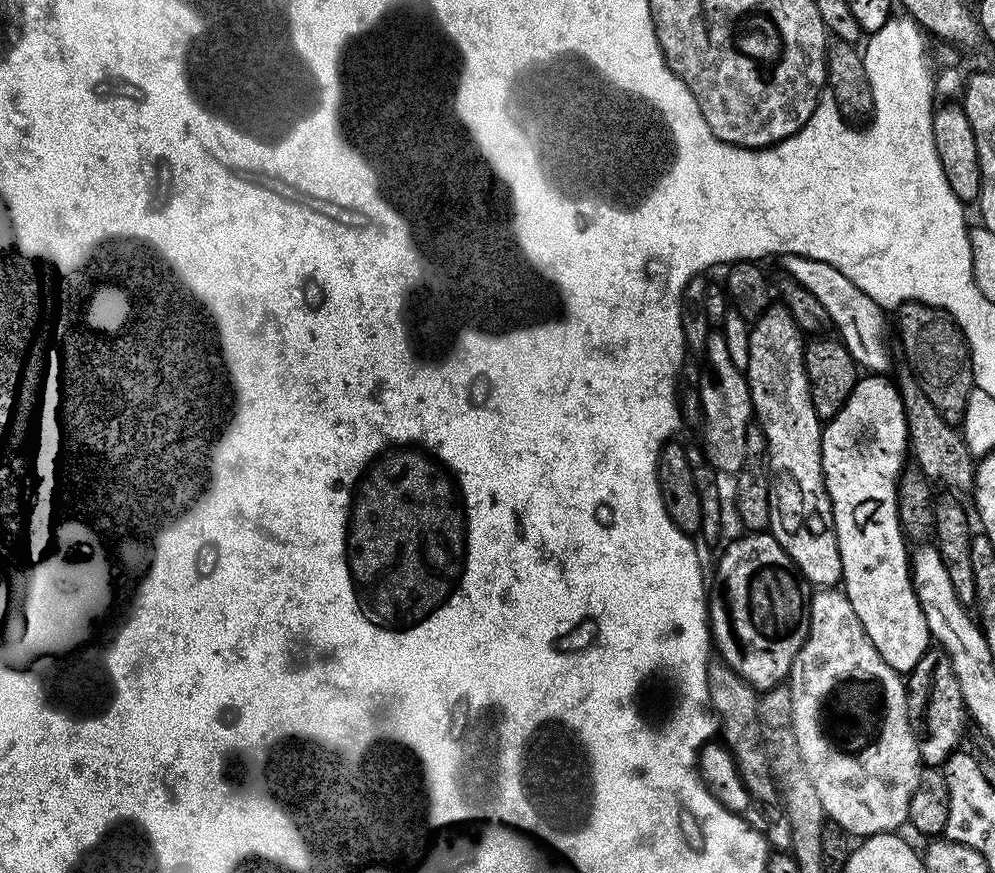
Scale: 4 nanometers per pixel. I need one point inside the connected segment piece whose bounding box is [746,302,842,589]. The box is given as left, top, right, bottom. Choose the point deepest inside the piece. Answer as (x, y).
(800, 520)

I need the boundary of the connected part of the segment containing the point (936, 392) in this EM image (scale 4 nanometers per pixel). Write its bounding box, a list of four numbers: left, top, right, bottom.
[895,300,974,426]

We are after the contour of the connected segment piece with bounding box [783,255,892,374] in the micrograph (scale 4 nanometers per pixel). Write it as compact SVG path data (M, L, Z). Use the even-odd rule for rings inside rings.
M790 256L783 257L784 268L788 271L787 275L801 284L822 306L826 306L826 314L830 321L831 327L836 327L839 339L843 340L844 345L850 350L850 354L855 358L857 365L861 369L867 370L872 374L887 373L887 368L891 366L892 360L888 357L888 336L884 333L884 316L885 309L880 308L842 270L830 266L830 262L821 260L811 260L808 256Z

